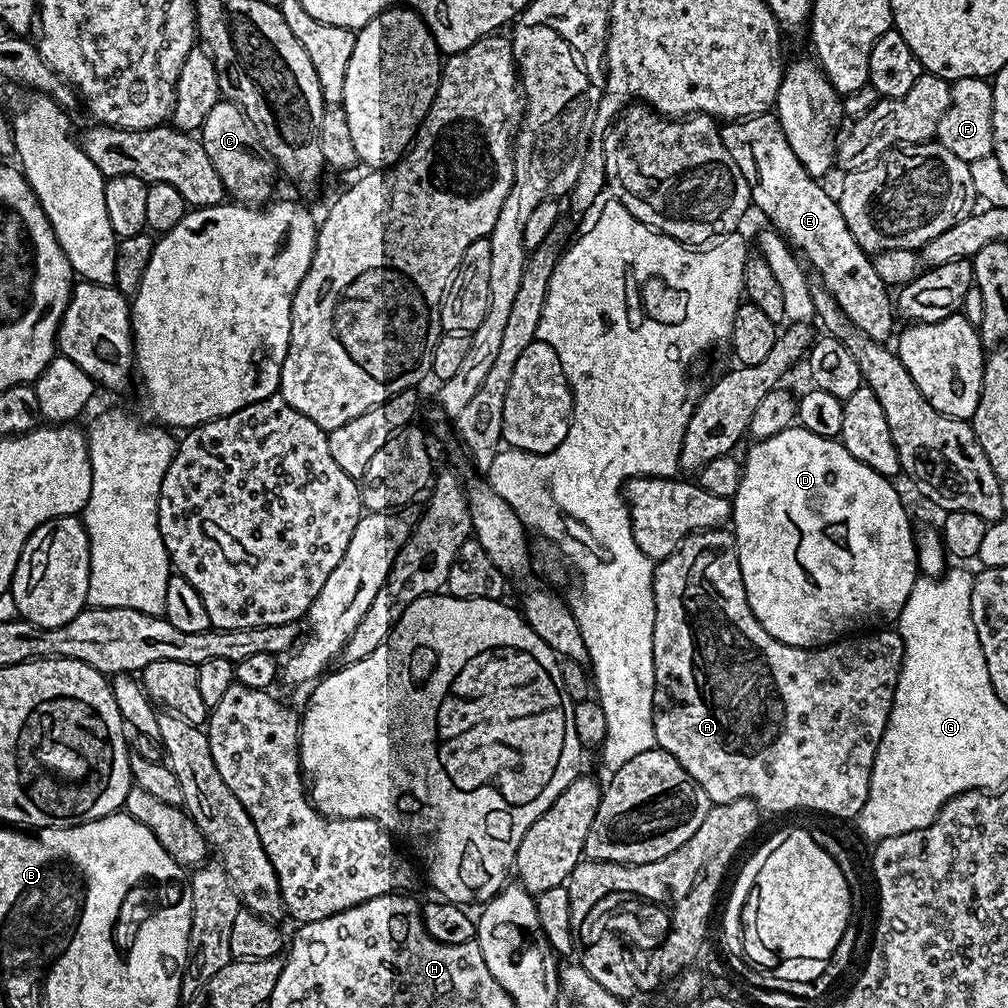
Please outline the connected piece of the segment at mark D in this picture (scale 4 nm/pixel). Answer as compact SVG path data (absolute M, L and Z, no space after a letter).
M793 426L774 434L765 440L757 440L751 445L745 456L742 456L740 485L732 501L732 518L730 531L736 538L738 562L742 570L742 582L746 586L746 594L750 602L750 610L754 610L754 618L762 622L766 634L778 638L778 642L786 642L786 646L799 648L822 648L825 644L834 644L837 640L861 630L872 630L877 627L876 620L883 616L899 617L906 598L910 598L910 590L918 578L916 563L916 538L914 527L908 521L908 512L900 501L900 492L889 477L878 474L870 466L858 462L850 450L840 443L839 439L827 440L810 430Z

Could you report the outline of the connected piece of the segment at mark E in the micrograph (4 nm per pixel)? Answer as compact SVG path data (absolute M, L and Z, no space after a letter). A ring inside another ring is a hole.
M765 114L750 116L747 120L733 120L720 128L720 137L726 150L730 150L730 158L734 158L734 162L738 162L738 170L742 170L742 174L750 186L755 211L757 208L772 223L769 225L803 257L807 267L813 273L822 276L826 290L834 296L842 313L850 318L850 322L858 330L864 331L876 341L887 341L889 339L887 336L891 334L896 320L898 321L893 293L888 293L891 292L889 285L884 284L882 278L878 278L878 273L874 271L872 256L864 252L862 246L858 246L854 234L850 234L850 226L846 226L846 218L842 218L842 210L837 197L833 193L831 196L820 185L823 183L817 177L806 174L802 162L798 162L798 154L794 154L794 150L790 150L788 136L782 130L779 118L774 114Z

